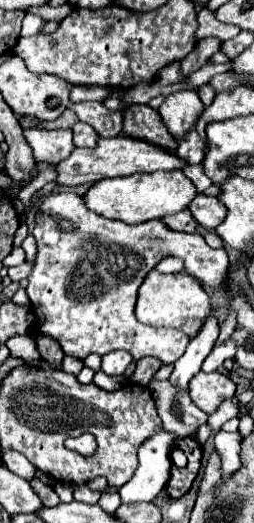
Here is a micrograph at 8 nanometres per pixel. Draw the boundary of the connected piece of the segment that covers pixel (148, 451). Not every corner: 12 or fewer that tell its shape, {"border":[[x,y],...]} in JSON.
{"border":[[176,433],[138,447],[140,465],[122,503],[152,501],[166,487]]}

